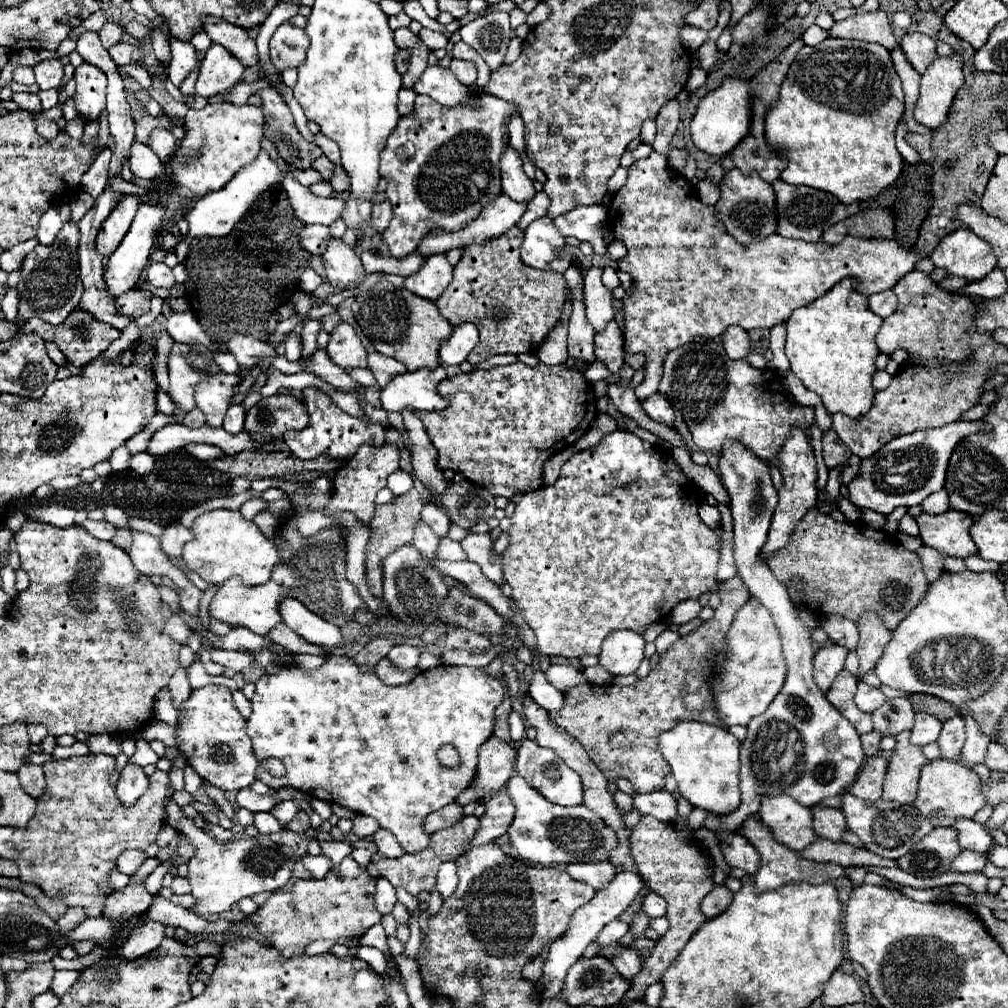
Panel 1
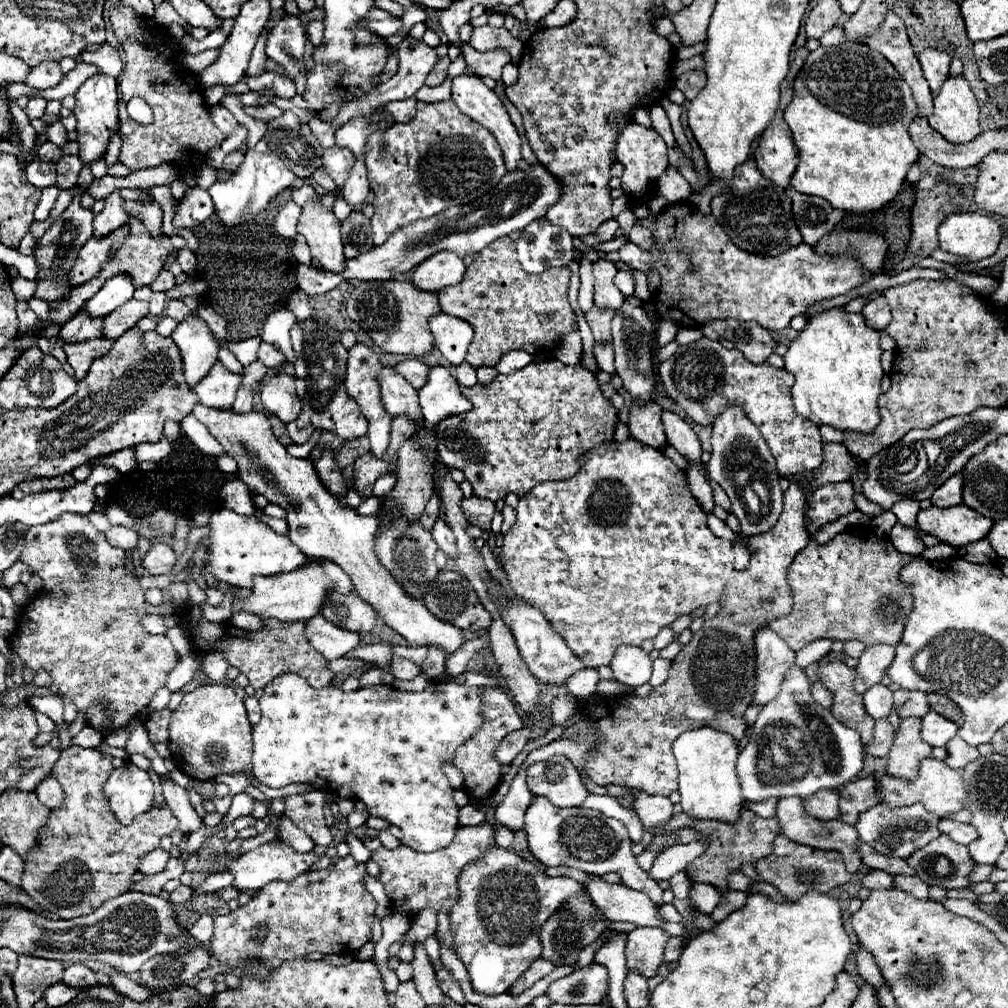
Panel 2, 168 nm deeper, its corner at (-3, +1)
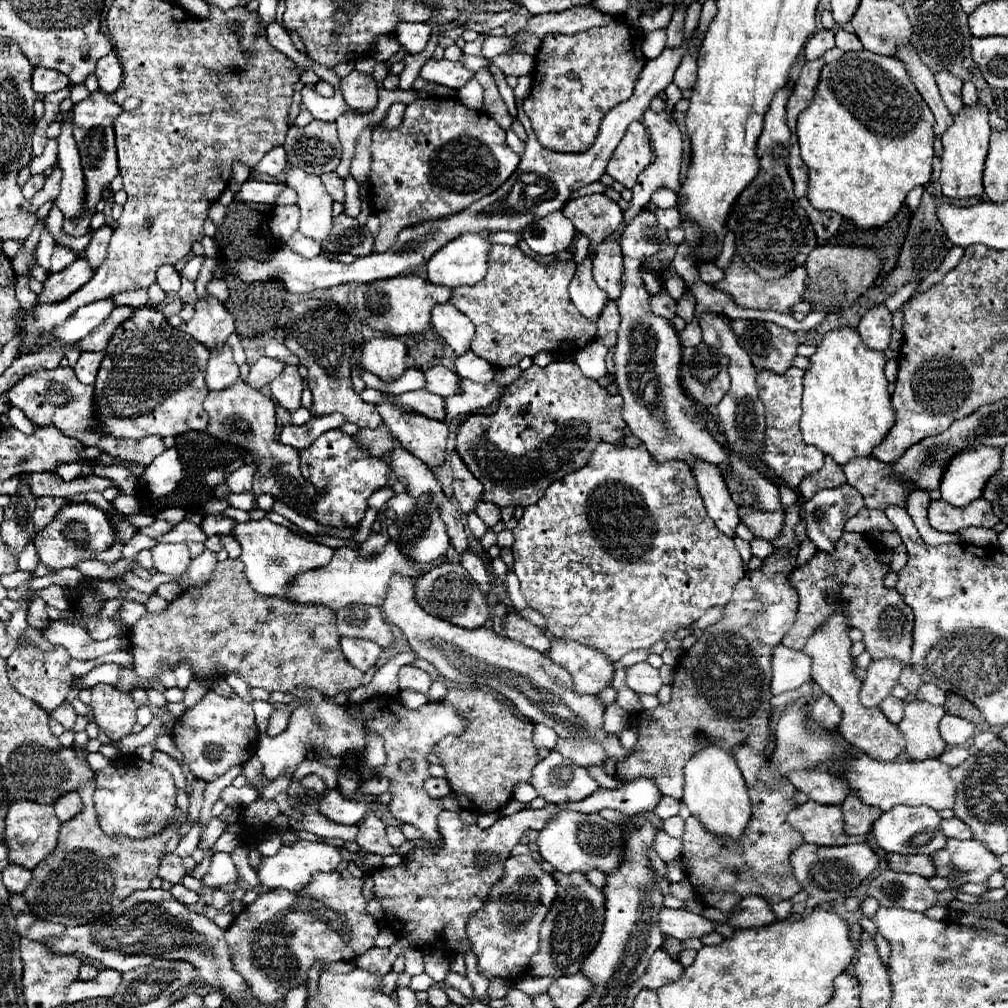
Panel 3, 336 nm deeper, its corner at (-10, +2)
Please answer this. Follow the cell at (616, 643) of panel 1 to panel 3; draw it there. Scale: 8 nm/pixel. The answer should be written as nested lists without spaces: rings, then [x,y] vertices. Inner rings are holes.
[[[648,661],[636,663],[626,669],[626,685],[636,693],[652,693],[656,695],[662,687],[660,673]]]

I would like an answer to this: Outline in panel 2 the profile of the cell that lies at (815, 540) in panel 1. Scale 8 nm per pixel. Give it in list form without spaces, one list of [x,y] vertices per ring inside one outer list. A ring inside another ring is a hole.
[[[855,526],[855,528],[849,528],[849,530],[837,534],[833,540],[829,540],[827,544],[821,544],[821,546],[809,542],[809,544],[797,554],[797,558],[793,560],[793,564],[789,566],[789,572],[787,572],[787,580],[789,580],[789,586],[791,586],[791,594],[793,594],[793,598],[795,598],[793,612],[791,612],[789,616],[783,616],[783,618],[771,622],[769,628],[771,628],[779,638],[783,638],[783,640],[787,642],[787,646],[789,646],[791,650],[795,650],[795,652],[801,650],[801,648],[805,648],[805,646],[811,644],[813,640],[819,640],[819,638],[833,638],[833,640],[843,640],[843,642],[845,642],[845,640],[859,640],[859,642],[863,642],[865,646],[875,646],[875,644],[891,644],[891,646],[897,646],[899,640],[901,640],[901,634],[903,634],[905,620],[907,620],[907,616],[909,616],[909,612],[911,612],[911,606],[913,606],[913,604],[911,604],[911,600],[913,600],[913,598],[911,598],[911,588],[909,588],[907,584],[901,584],[901,582],[899,582],[899,570],[901,570],[905,564],[909,564],[911,560],[915,560],[915,556],[903,556],[903,554],[899,554],[899,552],[895,550],[895,546],[891,544],[889,538],[877,538],[869,526]]]

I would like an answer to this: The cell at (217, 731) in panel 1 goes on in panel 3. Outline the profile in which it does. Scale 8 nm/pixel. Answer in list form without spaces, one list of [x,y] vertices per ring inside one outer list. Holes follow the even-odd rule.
[[[208,691],[194,707],[186,709],[174,723],[172,737],[182,751],[190,771],[204,781],[214,781],[234,765],[244,765],[254,753],[258,743],[258,727],[252,705],[236,693],[224,697],[216,691]]]

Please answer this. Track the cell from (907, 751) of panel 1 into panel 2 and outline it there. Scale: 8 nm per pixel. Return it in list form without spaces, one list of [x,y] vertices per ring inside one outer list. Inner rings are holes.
[[[901,718],[901,724],[895,732],[895,742],[889,752],[887,774],[895,778],[913,780],[919,772],[923,758],[931,758],[931,746],[923,742],[919,718]]]

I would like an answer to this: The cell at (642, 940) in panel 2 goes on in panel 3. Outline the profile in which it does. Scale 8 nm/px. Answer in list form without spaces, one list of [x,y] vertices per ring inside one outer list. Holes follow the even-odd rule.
[[[658,949],[650,959],[648,971],[644,971],[644,975],[640,979],[636,979],[636,983],[630,987],[626,1007],[632,1007],[632,1001],[640,989],[646,989],[646,987],[660,989],[662,985],[676,981],[682,975],[682,971],[684,971],[684,967],[678,961],[670,959],[670,955],[664,949]]]

